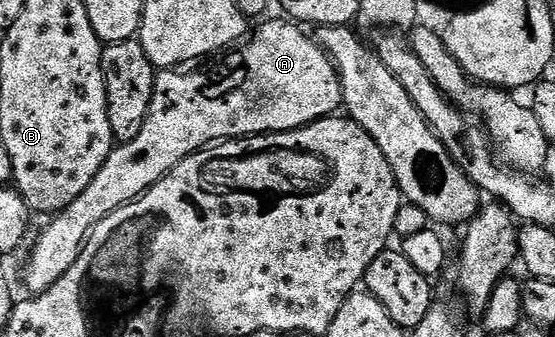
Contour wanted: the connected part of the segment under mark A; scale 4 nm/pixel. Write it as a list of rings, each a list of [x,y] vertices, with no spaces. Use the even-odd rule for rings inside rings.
[[[262,21],[258,30],[256,27],[247,40],[230,49],[220,59],[222,62],[210,70],[181,74],[185,72],[177,68],[165,68],[154,77],[149,115],[145,117],[143,128],[139,128],[139,136],[135,136],[135,140],[130,142],[114,145],[103,168],[95,172],[95,180],[91,180],[91,184],[87,184],[87,188],[83,188],[83,192],[79,192],[79,196],[75,196],[75,200],[67,204],[67,208],[52,215],[46,221],[49,223],[42,228],[41,235],[38,236],[37,243],[25,262],[25,286],[30,295],[42,294],[44,290],[55,285],[72,266],[82,261],[80,258],[83,258],[85,240],[93,226],[99,224],[99,220],[103,220],[121,206],[126,206],[128,202],[135,201],[143,191],[151,188],[163,176],[167,176],[167,172],[171,172],[171,168],[175,168],[175,164],[179,164],[187,156],[226,140],[251,138],[254,134],[278,134],[284,130],[298,130],[300,126],[310,126],[321,118],[336,115],[342,109],[341,81],[337,68],[333,59],[318,44],[316,37],[309,35],[308,38],[301,31],[304,29],[292,21],[269,21]]]

